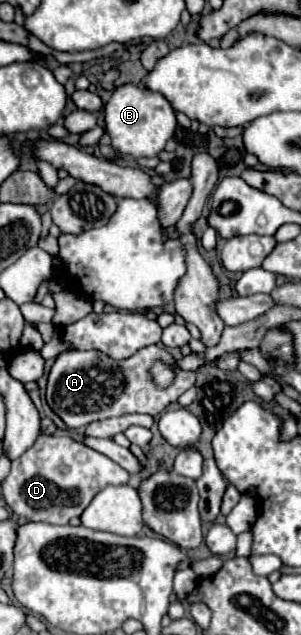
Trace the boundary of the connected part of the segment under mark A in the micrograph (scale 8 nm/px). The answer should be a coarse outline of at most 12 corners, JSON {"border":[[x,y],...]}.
{"border":[[158,345],[114,361],[100,351],[56,357],[46,401],[70,427],[158,415],[196,373],[160,389]]}

